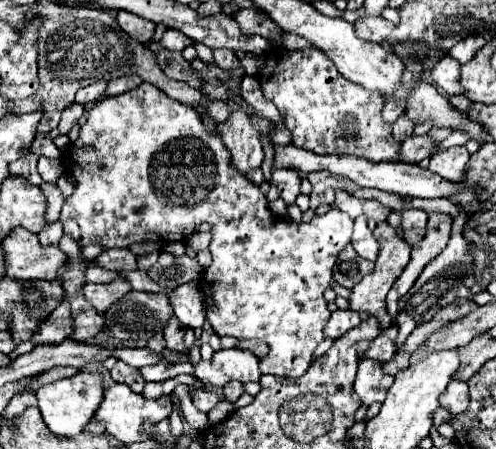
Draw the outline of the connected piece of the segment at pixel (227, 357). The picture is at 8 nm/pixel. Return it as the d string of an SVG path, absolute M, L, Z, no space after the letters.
M220 349L214 353L212 361L200 361L194 367L194 375L202 383L210 383L214 387L224 387L228 381L260 381L258 357L250 351L240 349Z

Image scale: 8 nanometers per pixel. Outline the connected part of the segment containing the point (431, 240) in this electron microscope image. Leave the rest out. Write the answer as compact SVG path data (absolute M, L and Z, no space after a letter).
M430 213L428 225L426 225L426 237L422 241L418 241L416 245L412 245L412 259L406 265L406 269L402 271L402 275L396 279L394 287L390 289L390 293L386 297L388 315L390 315L392 323L396 323L398 299L414 285L414 281L418 279L418 273L422 273L422 269L446 247L448 239L450 239L450 227L452 227L450 215Z

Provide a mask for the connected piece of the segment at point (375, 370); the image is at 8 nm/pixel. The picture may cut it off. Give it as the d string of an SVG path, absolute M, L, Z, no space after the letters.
M360 357L358 361L358 375L354 381L354 391L362 399L362 403L368 407L372 403L382 403L386 397L386 391L392 385L392 375L384 373L384 363L374 361L370 357Z

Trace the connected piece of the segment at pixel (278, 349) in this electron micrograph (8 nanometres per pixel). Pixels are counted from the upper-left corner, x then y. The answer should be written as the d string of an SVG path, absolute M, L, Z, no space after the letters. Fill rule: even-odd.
M142 83L138 89L126 91L118 97L110 97L110 99L106 97L106 99L96 101L88 111L88 121L80 129L78 141L70 143L64 149L62 161L68 169L68 173L74 177L74 193L64 201L64 207L60 213L60 223L62 223L66 235L70 235L78 245L100 245L104 249L114 249L114 247L130 247L132 243L142 243L142 241L182 241L194 233L194 225L210 223L213 242L211 242L209 251L212 264L206 267L203 273L205 283L202 292L204 305L206 305L206 319L210 321L214 333L220 337L230 335L236 339L262 339L264 343L268 343L270 353L262 361L264 373L282 375L282 377L302 377L306 373L306 369L312 363L314 349L318 347L318 343L322 343L326 339L324 327L330 319L330 311L326 307L326 299L322 293L330 287L332 267L338 259L338 253L346 247L346 243L350 243L350 237L352 237L352 219L346 213L332 207L328 213L318 215L310 223L302 223L302 225L298 225L294 221L286 221L286 219L276 219L274 213L268 209L266 197L262 195L258 185L250 183L246 177L242 177L240 173L234 173L234 169L230 169L230 151L222 145L220 137L216 137L210 131L210 127L200 119L200 115L194 109L190 109L188 105L182 105L182 103L166 97L166 93L162 93L158 87L154 87L150 83Z

